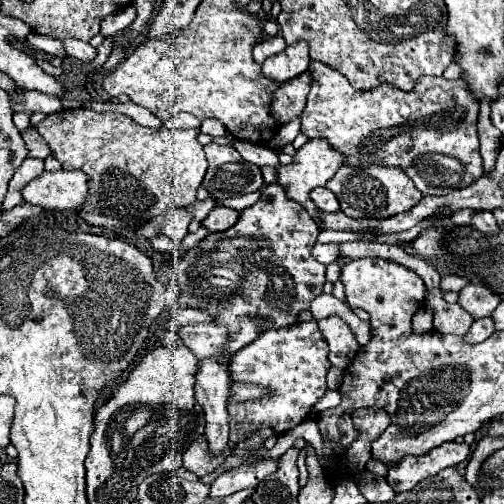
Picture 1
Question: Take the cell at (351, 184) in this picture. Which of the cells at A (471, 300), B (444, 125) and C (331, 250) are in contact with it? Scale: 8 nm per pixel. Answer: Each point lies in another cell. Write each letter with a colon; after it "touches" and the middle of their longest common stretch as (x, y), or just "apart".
A: apart
B: touches (393, 166)
C: apart

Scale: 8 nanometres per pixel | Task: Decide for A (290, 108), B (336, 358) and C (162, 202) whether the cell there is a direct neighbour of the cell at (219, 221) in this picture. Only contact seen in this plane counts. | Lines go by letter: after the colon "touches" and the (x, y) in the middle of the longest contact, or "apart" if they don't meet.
A: apart
B: apart
C: apart

